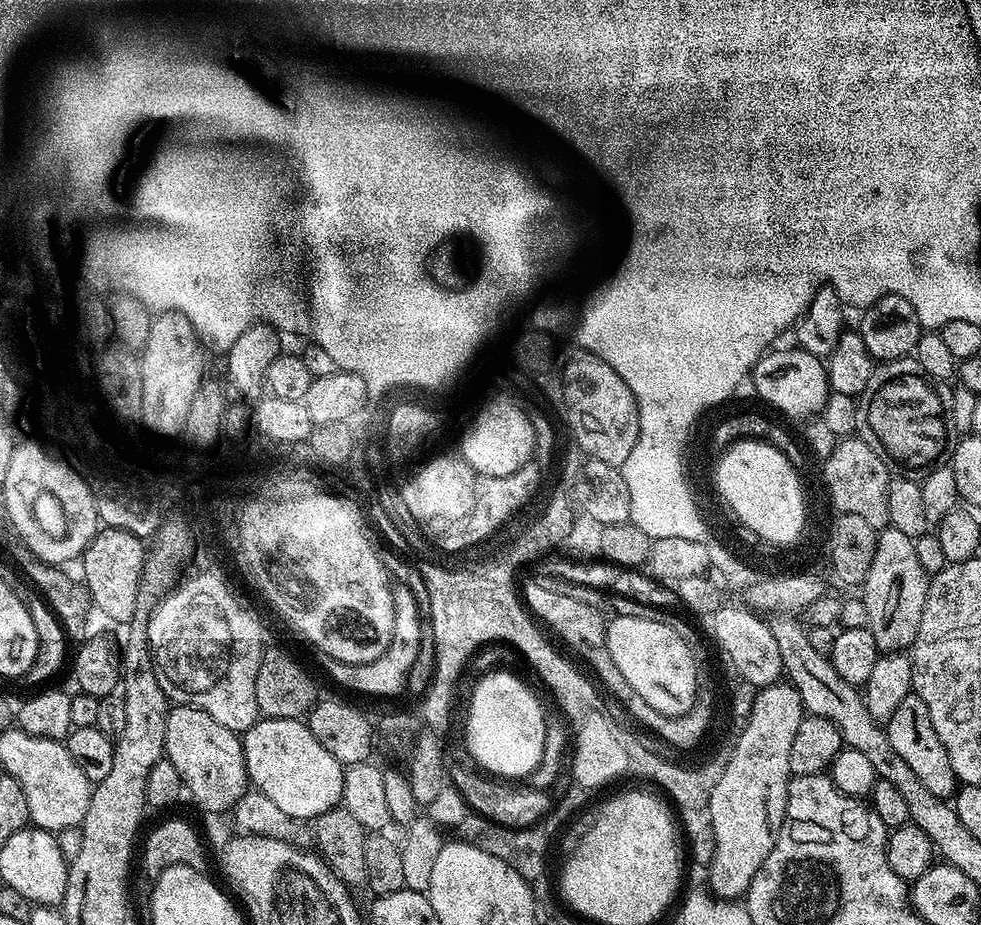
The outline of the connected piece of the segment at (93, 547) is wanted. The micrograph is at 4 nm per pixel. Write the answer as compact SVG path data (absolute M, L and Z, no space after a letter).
M111 530L97 531L82 557L82 565L84 564L82 583L88 588L89 598L96 612L100 611L106 619L113 620L121 626L132 623L138 606L140 579L144 576L145 559L145 545L135 536Z

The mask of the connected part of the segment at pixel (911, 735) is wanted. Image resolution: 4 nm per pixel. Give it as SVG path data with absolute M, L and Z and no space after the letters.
M910 694L898 702L898 710L886 721L886 731L890 738L890 746L898 750L898 754L914 770L914 775L922 781L922 786L930 790L930 794L938 794L945 798L955 797L958 781L954 774L954 766L950 766L950 754L946 754L946 746L942 746L942 738L934 731L934 722L930 722L930 710L926 710L926 702L915 694Z

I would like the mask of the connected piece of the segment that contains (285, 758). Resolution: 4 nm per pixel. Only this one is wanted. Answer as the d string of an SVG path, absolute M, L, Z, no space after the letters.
M267 718L257 719L256 725L249 728L242 736L244 742L244 757L248 767L249 781L254 785L255 791L266 794L274 806L279 806L285 814L290 814L297 822L315 821L326 810L337 807L341 803L343 794L343 782L345 769L314 738L314 734L309 730L307 723L303 719L299 720L269 720Z

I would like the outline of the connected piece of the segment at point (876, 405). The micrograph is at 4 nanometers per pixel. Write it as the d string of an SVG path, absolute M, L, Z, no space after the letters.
M905 358L881 363L867 391L872 397L862 416L868 419L875 447L893 469L920 474L949 463L958 433L952 413L952 388L945 381L928 374L916 358Z

